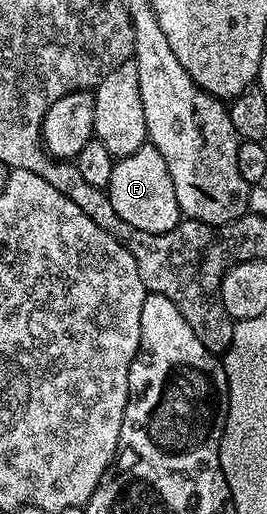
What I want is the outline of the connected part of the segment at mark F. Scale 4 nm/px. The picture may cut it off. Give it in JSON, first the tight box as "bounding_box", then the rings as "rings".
{"bounding_box":[105,142,181,236],"rings":[[[149,142],[135,153],[115,160],[105,191],[117,218],[129,222],[129,226],[137,230],[156,236],[179,225],[181,213],[177,190],[173,190],[173,178],[169,178],[169,166],[165,166],[165,158],[161,158]]]}

